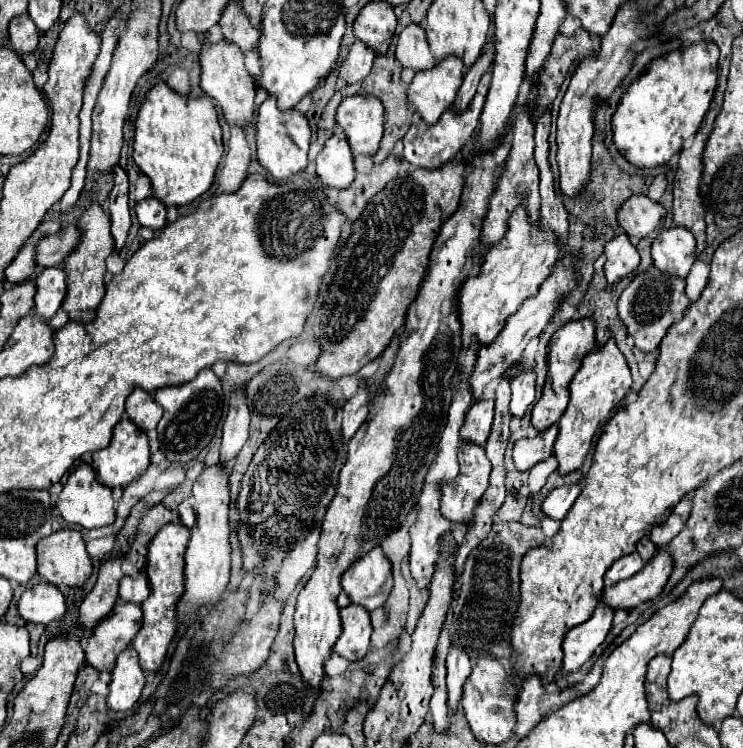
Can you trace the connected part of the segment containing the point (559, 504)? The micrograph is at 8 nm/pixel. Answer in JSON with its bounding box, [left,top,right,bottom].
[543,483,581,521]

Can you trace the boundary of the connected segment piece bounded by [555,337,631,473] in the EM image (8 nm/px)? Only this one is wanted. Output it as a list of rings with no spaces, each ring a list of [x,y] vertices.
[[[611,337],[603,347],[591,351],[585,359],[577,375],[569,385],[571,401],[563,417],[559,419],[559,435],[555,441],[555,457],[559,461],[559,473],[571,473],[579,469],[591,449],[593,437],[611,417],[613,409],[623,401],[623,397],[631,389],[631,373],[623,353],[619,351],[615,339]]]

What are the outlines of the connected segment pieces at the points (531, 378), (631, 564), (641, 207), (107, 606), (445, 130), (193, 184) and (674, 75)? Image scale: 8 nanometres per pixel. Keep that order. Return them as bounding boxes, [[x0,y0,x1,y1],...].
[[511,371,535,417],[607,553,643,583],[617,195,665,239],[79,557,125,629],[403,71,491,169],[133,83,223,231],[611,41,717,169]]

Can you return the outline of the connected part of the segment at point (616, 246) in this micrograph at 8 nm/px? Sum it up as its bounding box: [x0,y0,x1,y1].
[605,233,641,283]

